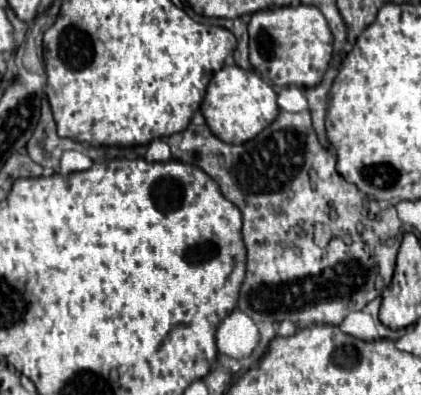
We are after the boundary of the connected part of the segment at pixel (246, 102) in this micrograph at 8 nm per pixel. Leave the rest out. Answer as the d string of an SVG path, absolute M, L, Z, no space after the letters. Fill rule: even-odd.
M224 65L218 73L214 73L206 89L206 97L202 101L202 115L206 119L206 125L218 139L240 145L256 137L266 125L270 125L276 119L278 115L276 93L254 71L242 69L238 65L232 67Z

